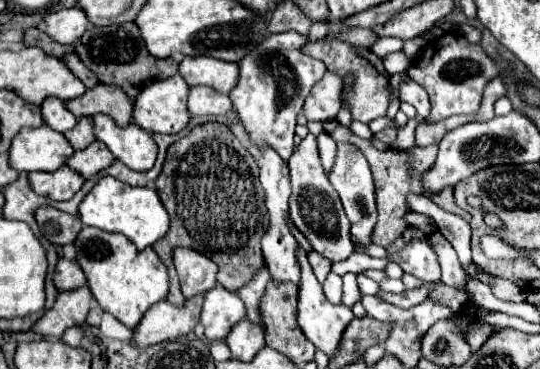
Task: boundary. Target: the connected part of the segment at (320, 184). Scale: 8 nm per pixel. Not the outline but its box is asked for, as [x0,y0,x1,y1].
[289,133,355,263]

